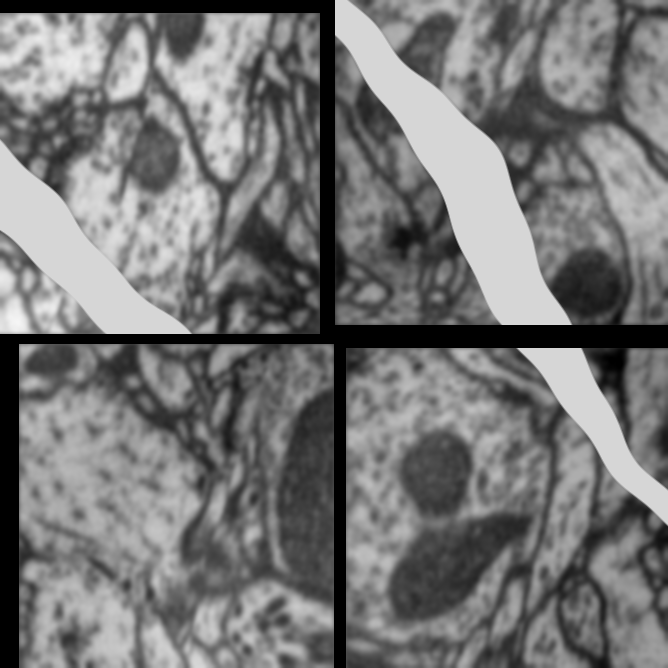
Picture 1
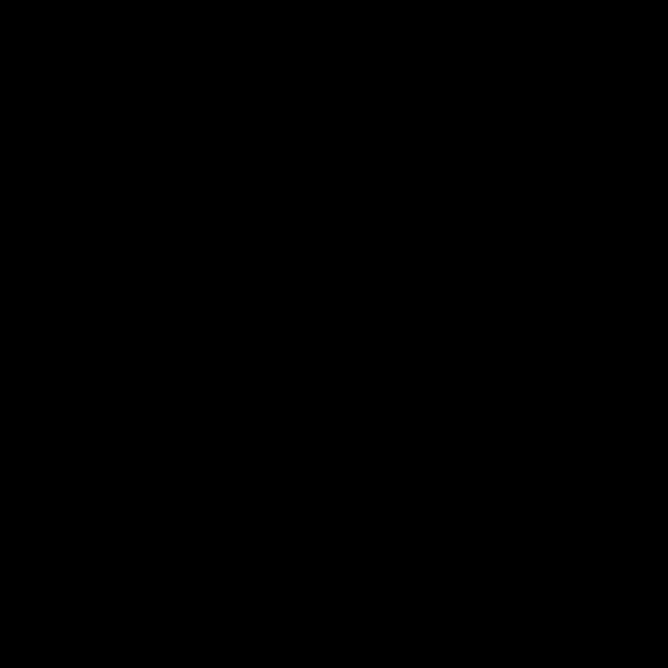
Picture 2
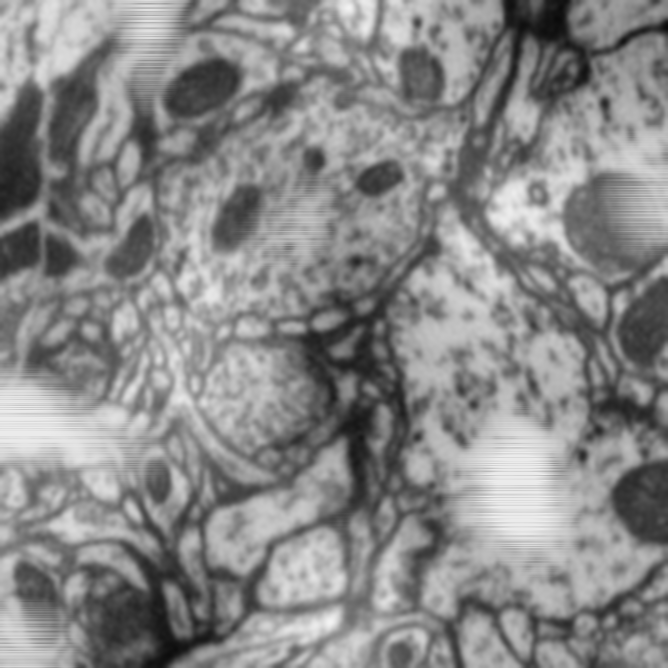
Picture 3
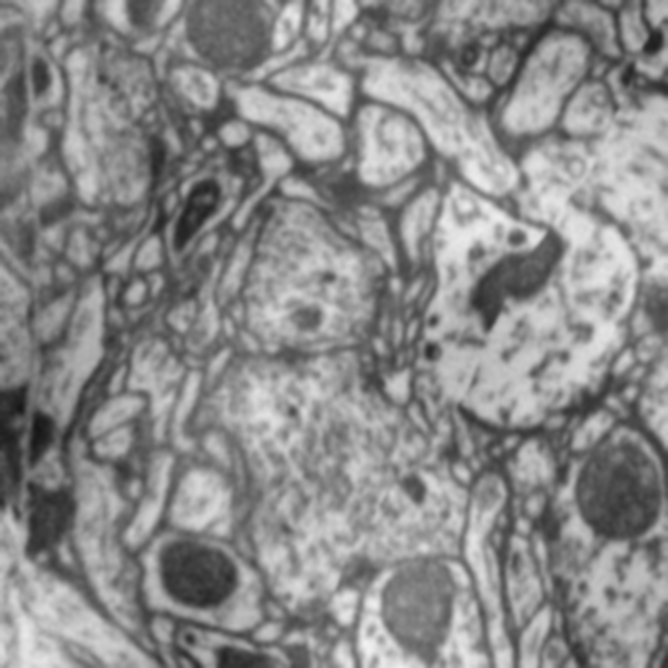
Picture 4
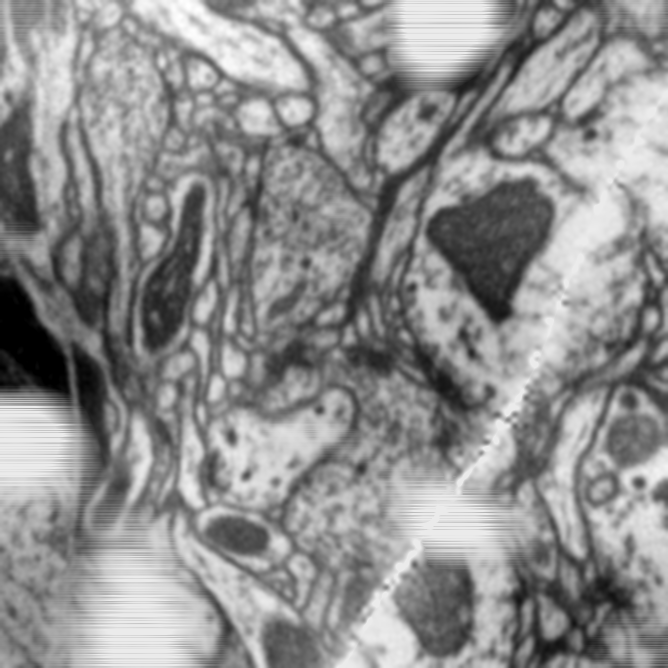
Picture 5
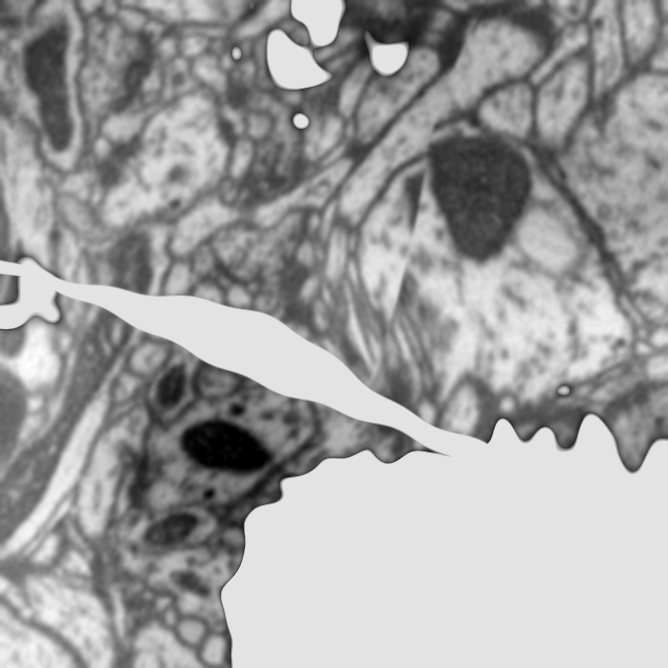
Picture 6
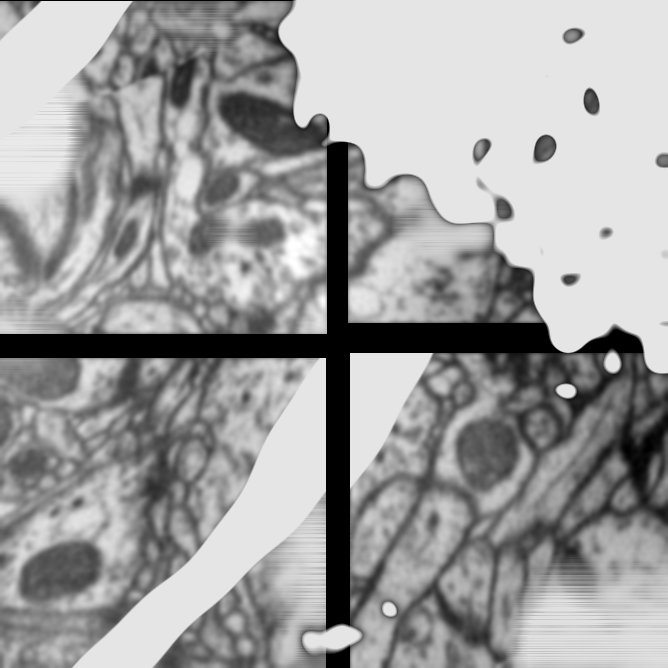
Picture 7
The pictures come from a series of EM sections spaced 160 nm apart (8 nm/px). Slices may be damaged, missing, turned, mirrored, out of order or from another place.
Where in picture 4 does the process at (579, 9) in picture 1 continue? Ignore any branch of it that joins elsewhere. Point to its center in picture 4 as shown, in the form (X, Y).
(391, 144)

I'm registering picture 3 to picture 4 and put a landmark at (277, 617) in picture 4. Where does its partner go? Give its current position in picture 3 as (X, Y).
(307, 60)

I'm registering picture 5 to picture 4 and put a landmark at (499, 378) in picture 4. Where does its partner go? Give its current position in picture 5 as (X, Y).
(485, 354)

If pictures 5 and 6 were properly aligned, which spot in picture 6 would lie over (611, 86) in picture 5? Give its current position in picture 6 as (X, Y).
(597, 72)

